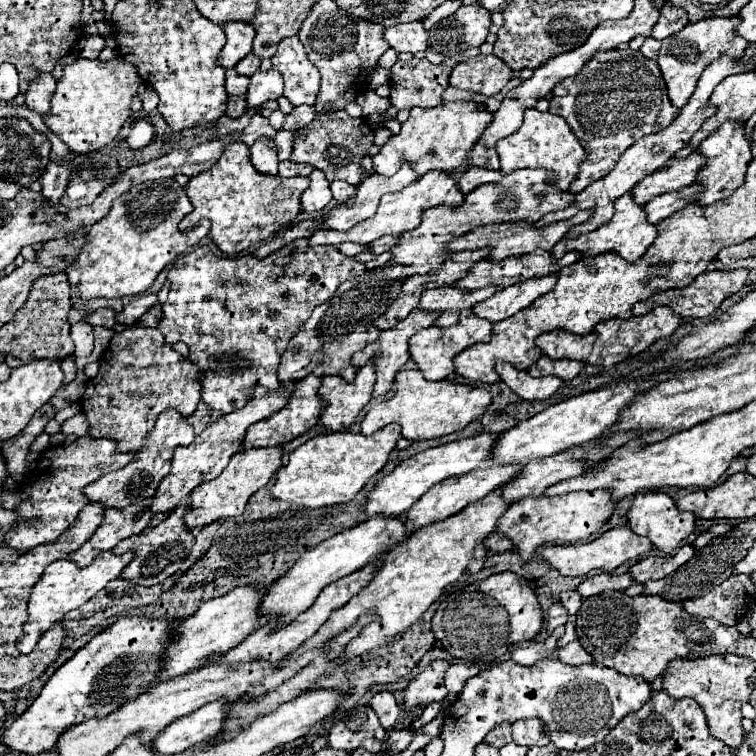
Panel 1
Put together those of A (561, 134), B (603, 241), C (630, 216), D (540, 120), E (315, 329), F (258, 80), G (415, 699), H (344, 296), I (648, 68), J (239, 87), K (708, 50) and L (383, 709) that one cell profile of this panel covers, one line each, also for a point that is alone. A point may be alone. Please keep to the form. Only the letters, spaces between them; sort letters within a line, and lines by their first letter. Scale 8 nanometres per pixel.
A D
B C
E H
F
G
I
J
K
L

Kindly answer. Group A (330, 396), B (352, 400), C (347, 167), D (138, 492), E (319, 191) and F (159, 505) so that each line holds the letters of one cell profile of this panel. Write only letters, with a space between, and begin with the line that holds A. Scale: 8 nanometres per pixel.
A B
C
D
E
F

